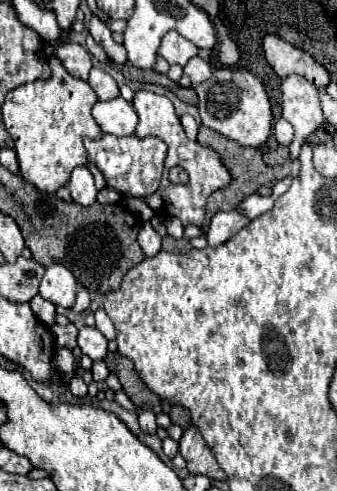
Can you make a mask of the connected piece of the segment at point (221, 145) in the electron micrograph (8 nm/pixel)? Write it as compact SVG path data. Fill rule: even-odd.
M204 125L200 127L196 139L198 139L200 145L212 147L212 149L222 157L224 165L232 171L232 177L234 177L228 187L220 189L220 191L216 191L216 193L212 193L212 195L208 197L208 205L206 205L206 217L208 217L208 219L210 219L216 211L232 211L232 209L236 209L248 195L258 195L258 189L260 189L260 187L274 187L276 181L280 181L280 179L284 179L284 177L288 177L288 175L290 175L290 177L296 177L296 175L300 173L300 161L298 161L298 159L290 161L290 165L270 167L270 165L266 165L266 163L262 161L260 149L244 149L244 147L240 147L236 141L232 141L232 139L228 139L228 137L220 135L220 133L212 131L212 129L208 129L208 127L204 127Z

